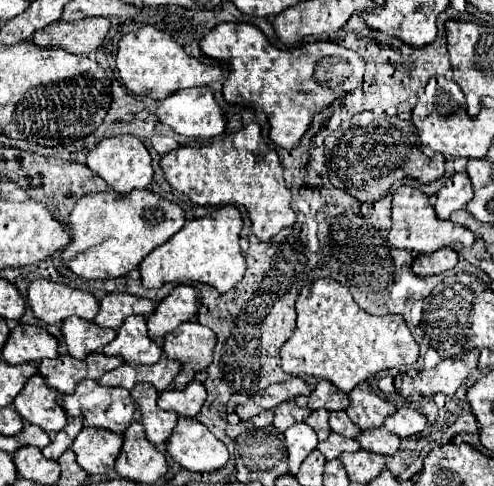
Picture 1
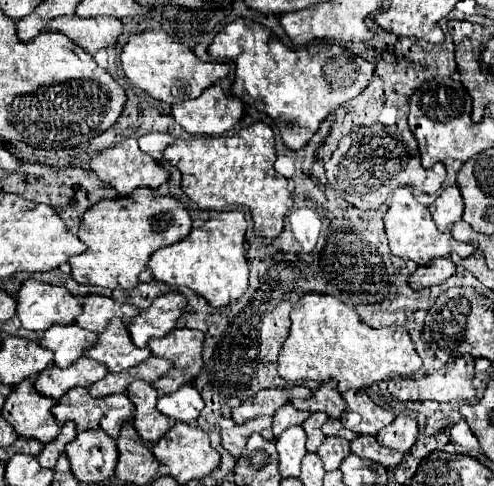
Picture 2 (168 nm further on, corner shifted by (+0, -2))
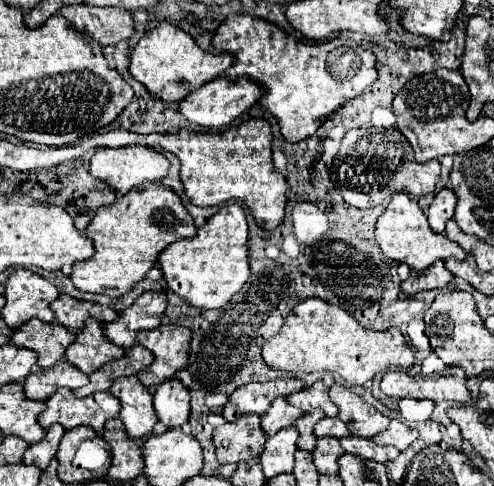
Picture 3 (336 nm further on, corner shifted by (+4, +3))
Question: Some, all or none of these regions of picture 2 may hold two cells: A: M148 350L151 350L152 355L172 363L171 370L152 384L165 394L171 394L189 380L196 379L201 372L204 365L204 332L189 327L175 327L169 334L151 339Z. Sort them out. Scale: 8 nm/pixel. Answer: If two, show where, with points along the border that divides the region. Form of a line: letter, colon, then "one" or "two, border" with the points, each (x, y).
A: one

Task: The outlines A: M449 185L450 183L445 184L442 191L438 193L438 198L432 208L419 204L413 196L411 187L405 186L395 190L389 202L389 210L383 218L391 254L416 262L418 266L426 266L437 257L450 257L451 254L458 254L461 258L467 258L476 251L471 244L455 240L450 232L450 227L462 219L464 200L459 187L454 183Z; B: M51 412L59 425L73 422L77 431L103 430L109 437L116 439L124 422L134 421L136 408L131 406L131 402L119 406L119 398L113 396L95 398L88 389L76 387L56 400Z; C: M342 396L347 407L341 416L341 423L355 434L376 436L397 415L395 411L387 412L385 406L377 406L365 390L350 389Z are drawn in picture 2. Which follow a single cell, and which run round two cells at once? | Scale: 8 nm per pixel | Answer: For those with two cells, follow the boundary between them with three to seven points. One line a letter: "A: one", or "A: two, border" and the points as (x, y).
A: two, border (432, 208), (431, 217), (436, 227), (440, 231), (449, 231)
B: one
C: one

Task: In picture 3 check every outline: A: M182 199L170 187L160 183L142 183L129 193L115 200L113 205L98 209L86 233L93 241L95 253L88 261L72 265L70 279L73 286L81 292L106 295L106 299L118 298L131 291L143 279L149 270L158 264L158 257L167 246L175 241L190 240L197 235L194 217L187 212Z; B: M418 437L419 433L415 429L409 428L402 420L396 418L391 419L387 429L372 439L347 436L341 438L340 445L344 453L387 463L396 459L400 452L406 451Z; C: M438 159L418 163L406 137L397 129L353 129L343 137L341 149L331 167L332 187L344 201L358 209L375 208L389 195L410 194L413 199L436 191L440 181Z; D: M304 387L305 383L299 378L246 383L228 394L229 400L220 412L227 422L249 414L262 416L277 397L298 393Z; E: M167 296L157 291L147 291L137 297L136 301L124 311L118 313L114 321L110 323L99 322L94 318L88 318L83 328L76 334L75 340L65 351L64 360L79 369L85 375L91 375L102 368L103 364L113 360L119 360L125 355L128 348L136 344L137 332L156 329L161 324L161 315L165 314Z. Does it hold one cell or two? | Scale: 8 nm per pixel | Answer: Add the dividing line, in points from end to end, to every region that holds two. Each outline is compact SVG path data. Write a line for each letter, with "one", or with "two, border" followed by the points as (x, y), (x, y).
A: one
B: two, border (371, 439), (380, 445), (392, 445), (400, 451)
C: one
D: one
E: two, border (102, 324), (103, 334), (125, 350)

